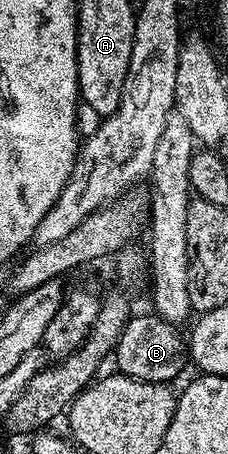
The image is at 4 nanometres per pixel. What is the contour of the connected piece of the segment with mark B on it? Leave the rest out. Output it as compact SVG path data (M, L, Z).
M154 312L136 313L127 322L121 332L119 345L113 351L113 362L116 362L118 373L136 378L142 382L174 383L174 378L188 365L188 343L179 335L180 327L174 322L166 322Z

